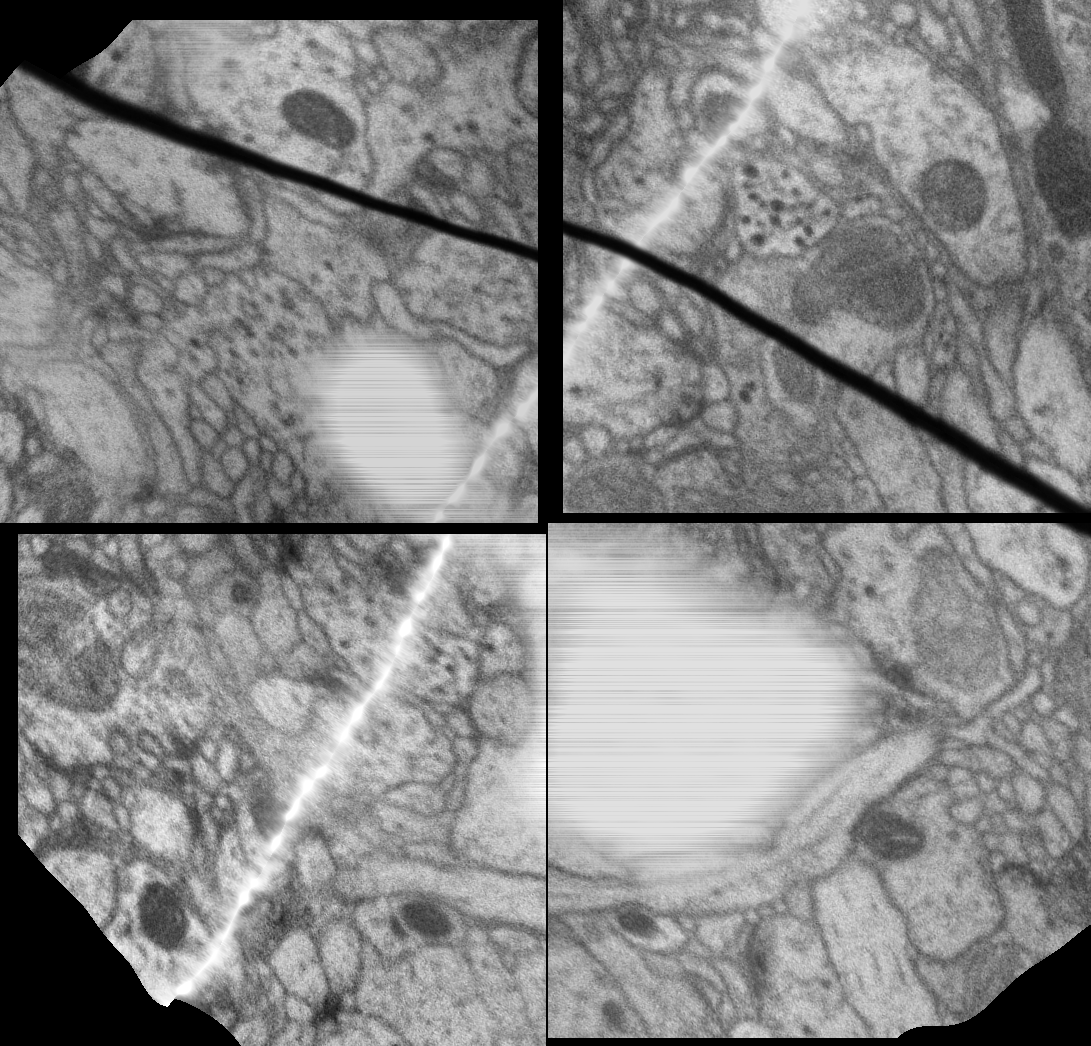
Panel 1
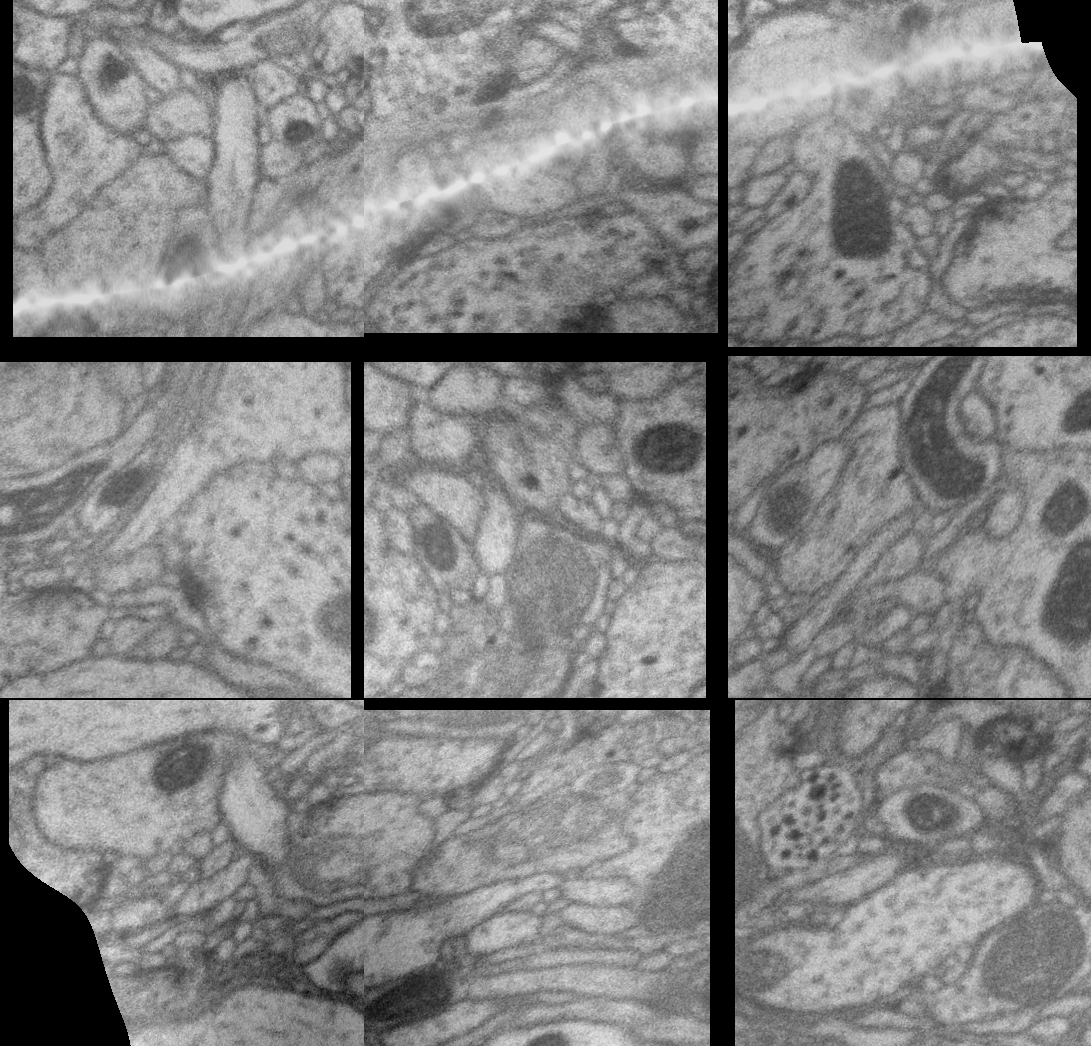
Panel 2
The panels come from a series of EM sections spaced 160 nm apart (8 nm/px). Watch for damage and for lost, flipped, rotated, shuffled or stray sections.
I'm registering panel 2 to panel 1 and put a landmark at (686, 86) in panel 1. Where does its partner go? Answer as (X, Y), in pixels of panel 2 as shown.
(961, 782)

